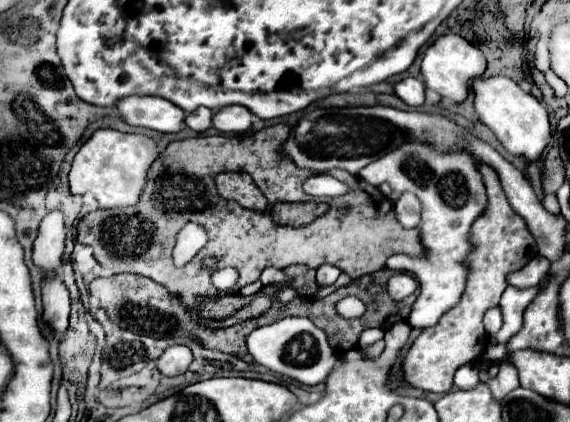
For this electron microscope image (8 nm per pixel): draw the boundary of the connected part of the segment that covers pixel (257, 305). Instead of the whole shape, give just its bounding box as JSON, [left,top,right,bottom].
[206,296,271,328]

